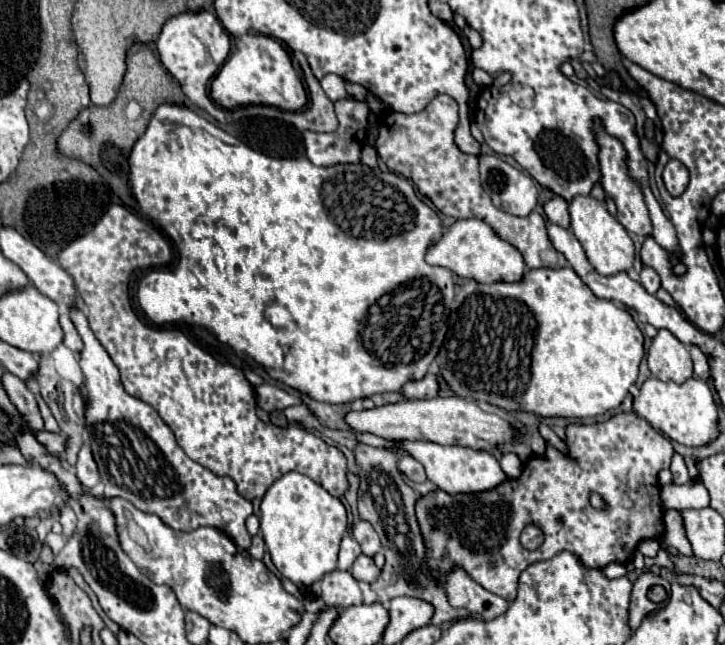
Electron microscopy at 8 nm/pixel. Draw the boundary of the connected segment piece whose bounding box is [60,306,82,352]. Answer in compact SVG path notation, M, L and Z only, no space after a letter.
M60 306L60 326L64 330L64 346L70 348L72 352L80 352L82 350L82 340L68 316L68 308L66 306Z

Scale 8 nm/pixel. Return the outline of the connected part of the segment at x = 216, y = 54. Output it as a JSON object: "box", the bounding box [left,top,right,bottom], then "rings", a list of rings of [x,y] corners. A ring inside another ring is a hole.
{"box":[156,12,250,124],"rings":[[[186,12],[180,16],[170,18],[164,28],[162,34],[156,42],[158,52],[160,52],[160,60],[164,64],[164,68],[180,82],[182,92],[202,110],[206,110],[212,118],[216,118],[218,122],[226,124],[226,122],[238,122],[240,118],[244,118],[244,114],[250,110],[248,108],[222,108],[218,106],[212,98],[210,98],[210,80],[218,74],[220,66],[224,64],[224,60],[230,54],[232,42],[230,42],[230,34],[224,30],[224,26],[220,24],[220,20],[210,14],[210,12]]]}

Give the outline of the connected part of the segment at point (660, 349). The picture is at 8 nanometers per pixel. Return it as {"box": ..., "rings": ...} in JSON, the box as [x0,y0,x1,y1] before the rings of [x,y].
{"box":[648,330,692,384],"rings":[[[658,330],[656,338],[650,344],[648,350],[648,368],[652,372],[654,378],[658,380],[672,380],[676,384],[686,382],[688,378],[692,378],[692,360],[690,360],[690,352],[688,348],[668,330]]]}

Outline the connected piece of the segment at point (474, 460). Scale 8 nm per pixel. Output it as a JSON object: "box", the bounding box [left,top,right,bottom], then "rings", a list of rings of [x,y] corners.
{"box":[400,442,506,494],"rings":[[[402,442],[400,448],[406,448],[412,458],[416,458],[428,474],[428,480],[432,480],[440,490],[448,494],[468,494],[468,492],[484,492],[488,488],[496,488],[496,484],[502,484],[506,480],[506,474],[502,472],[498,460],[484,452],[484,450],[472,450],[464,446],[440,446],[434,442]]]}

